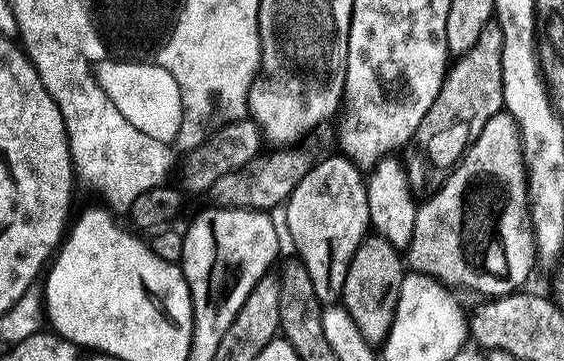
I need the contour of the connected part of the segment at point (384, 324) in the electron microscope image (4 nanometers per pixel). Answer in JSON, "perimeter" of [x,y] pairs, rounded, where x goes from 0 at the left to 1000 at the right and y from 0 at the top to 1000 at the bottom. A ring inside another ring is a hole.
{"perimeter":[[[668,645],[651,648],[617,734],[603,831],[605,848],[613,853],[624,889],[631,889],[631,911],[638,911],[645,945],[660,956],[683,950],[695,889],[702,878],[709,812],[716,792],[713,770],[718,762],[723,762],[723,751],[716,737],[715,698],[699,684],[695,668],[688,668],[683,654]]]}

